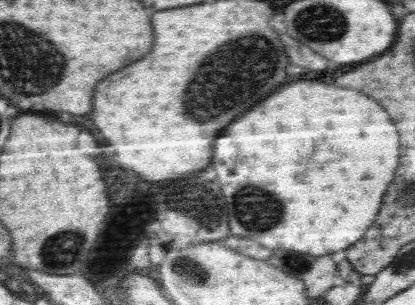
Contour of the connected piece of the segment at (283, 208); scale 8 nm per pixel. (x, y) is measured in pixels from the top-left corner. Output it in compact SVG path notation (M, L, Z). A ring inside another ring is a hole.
M299 80L283 86L217 138L217 158L213 158L213 166L217 168L221 190L225 190L233 236L257 240L271 250L281 246L311 256L349 248L377 218L381 200L399 166L399 150L395 124L369 96L319 80Z

